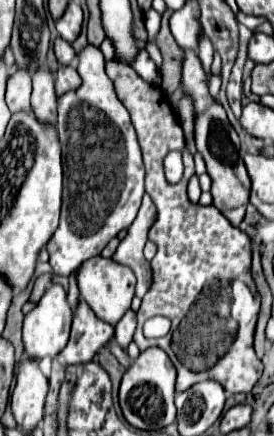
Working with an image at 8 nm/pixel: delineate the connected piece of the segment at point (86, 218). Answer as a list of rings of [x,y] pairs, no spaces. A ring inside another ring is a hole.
[[[87,45],[79,51],[77,73],[83,79],[81,87],[57,99],[57,135],[63,153],[63,207],[59,229],[47,243],[53,273],[65,277],[83,261],[99,255],[113,237],[133,223],[145,193],[145,169],[137,135],[127,109],[113,91],[111,79],[105,75],[105,57],[99,47]]]

